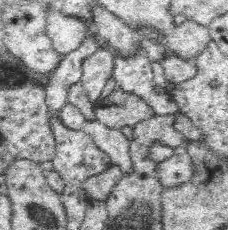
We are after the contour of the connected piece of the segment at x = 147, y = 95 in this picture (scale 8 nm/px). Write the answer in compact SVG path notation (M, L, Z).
M142 49L137 50L137 54L133 56L120 56L112 50L115 55L113 77L116 86L125 92L140 96L157 115L165 116L180 112L177 103L170 100L168 93L159 94L155 91L152 62L149 62L147 54Z

